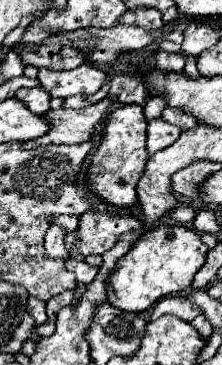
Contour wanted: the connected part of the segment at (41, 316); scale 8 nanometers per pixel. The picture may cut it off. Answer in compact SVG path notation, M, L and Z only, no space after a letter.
M29 298L29 312L33 314L33 318L35 318L37 324L43 324L43 320L47 320L47 314L45 314L45 302L41 302L41 300Z

